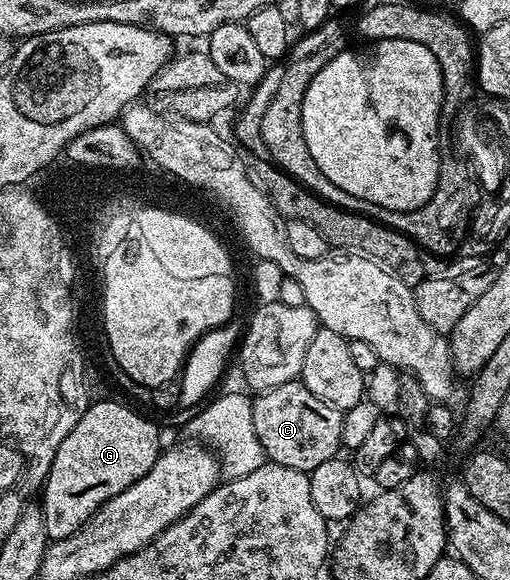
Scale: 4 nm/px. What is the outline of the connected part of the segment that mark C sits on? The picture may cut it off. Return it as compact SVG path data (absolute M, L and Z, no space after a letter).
M299 380L263 390L253 400L252 410L258 441L262 443L264 456L271 464L310 474L314 467L341 452L343 412L330 407L330 403L322 403L318 395L310 395L308 388Z

